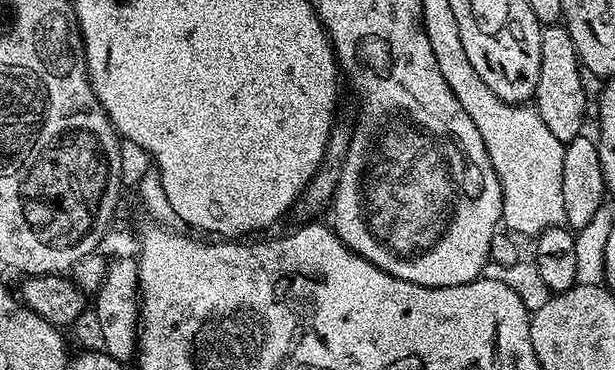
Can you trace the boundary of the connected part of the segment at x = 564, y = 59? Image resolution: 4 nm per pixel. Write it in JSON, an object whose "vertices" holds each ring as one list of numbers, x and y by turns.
{"vertices":[[548,26,541,31,542,66,538,70,538,86,534,97,536,112,546,122,550,134,562,141,570,141,581,135,584,128,584,107,588,100,584,97,585,73,582,71,580,56,574,50,570,34,562,26]]}

